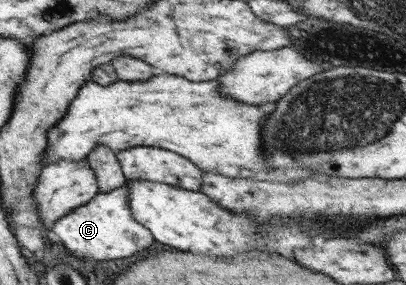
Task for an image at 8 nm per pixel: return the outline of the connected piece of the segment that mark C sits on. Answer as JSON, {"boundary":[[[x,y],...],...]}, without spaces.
{"boundary":[[[120,184],[112,192],[98,193],[84,206],[74,208],[66,216],[60,216],[52,228],[52,235],[76,258],[86,262],[100,262],[128,258],[139,250],[144,250],[156,241],[152,232],[134,220],[128,206],[128,184]]]}

